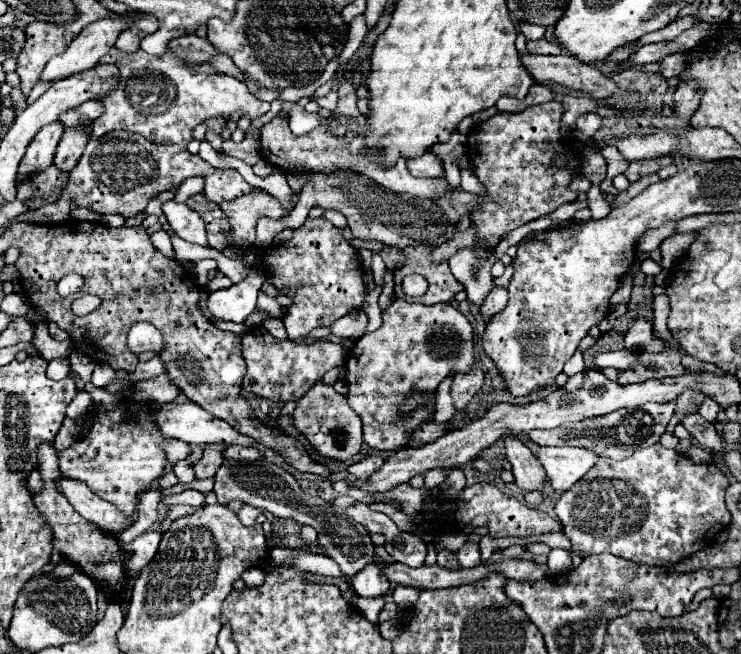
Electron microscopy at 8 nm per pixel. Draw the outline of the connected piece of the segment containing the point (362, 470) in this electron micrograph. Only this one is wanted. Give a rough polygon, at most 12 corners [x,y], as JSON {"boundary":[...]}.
{"boundary":[[372,455],[350,465],[346,471],[354,477],[370,477],[384,463]]}

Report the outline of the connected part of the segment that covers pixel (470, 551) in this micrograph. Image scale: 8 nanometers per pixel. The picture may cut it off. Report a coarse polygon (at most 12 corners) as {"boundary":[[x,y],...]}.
{"boundary":[[468,535],[458,551],[462,567],[480,563],[480,535]]}

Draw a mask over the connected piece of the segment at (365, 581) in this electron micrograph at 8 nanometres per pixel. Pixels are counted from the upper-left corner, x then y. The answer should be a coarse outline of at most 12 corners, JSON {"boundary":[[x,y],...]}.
{"boundary":[[370,563],[352,577],[360,597],[380,597],[390,583]]}

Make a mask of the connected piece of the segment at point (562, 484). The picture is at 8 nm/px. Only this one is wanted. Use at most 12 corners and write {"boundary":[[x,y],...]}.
{"boundary":[[538,447],[548,483],[570,489],[598,461],[578,447]]}

